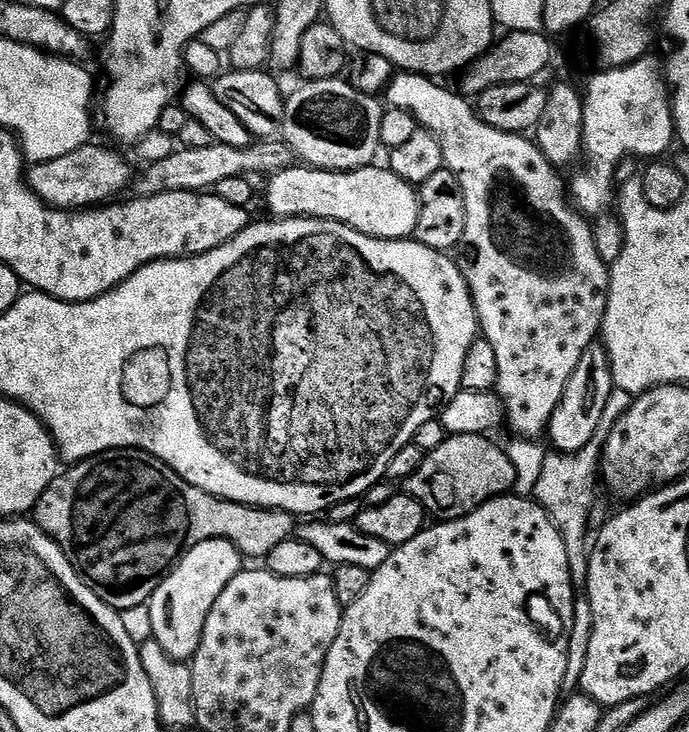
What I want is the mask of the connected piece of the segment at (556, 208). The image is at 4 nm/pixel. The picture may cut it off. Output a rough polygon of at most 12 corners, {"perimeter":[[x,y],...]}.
{"perimeter":[[397,71],[462,182],[460,272],[520,438],[599,337],[610,266],[527,135]]}

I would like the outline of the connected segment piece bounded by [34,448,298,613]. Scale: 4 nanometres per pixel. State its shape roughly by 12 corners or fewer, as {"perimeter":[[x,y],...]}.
{"perimeter":[[138,448],[65,467],[37,526],[119,613],[198,542],[266,558],[293,513]]}

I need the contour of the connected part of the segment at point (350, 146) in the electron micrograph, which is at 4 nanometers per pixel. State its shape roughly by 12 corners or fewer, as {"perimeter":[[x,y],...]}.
{"perimeter":[[344,78],[284,101],[283,143],[326,172],[366,168],[384,108]]}

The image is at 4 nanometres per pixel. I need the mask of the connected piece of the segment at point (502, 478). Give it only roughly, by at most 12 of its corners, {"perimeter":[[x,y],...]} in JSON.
{"perimeter":[[449,435],[402,488],[441,521],[516,487],[487,435]]}

